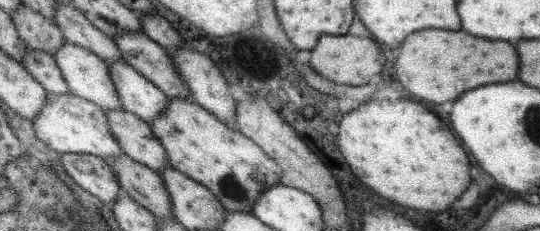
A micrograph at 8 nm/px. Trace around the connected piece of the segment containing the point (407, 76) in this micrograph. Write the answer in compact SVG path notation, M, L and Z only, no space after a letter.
M417 30L409 34L395 62L397 80L415 96L433 102L453 102L465 90L475 86L509 82L517 78L519 60L509 42L493 42L487 38L473 38L465 32L451 30Z

